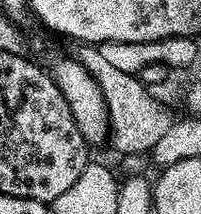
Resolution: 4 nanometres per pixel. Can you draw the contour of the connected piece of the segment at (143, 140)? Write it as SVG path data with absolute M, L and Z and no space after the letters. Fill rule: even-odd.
M83 45L78 49L79 62L83 63L88 73L95 78L105 97L105 105L111 118L110 142L112 144L115 142L116 149L124 151L127 155L139 155L142 151L154 152L169 119L169 116L163 112L162 101L151 96L152 88L144 83L142 78L124 73L109 61L105 61L105 57L101 57L98 46Z

